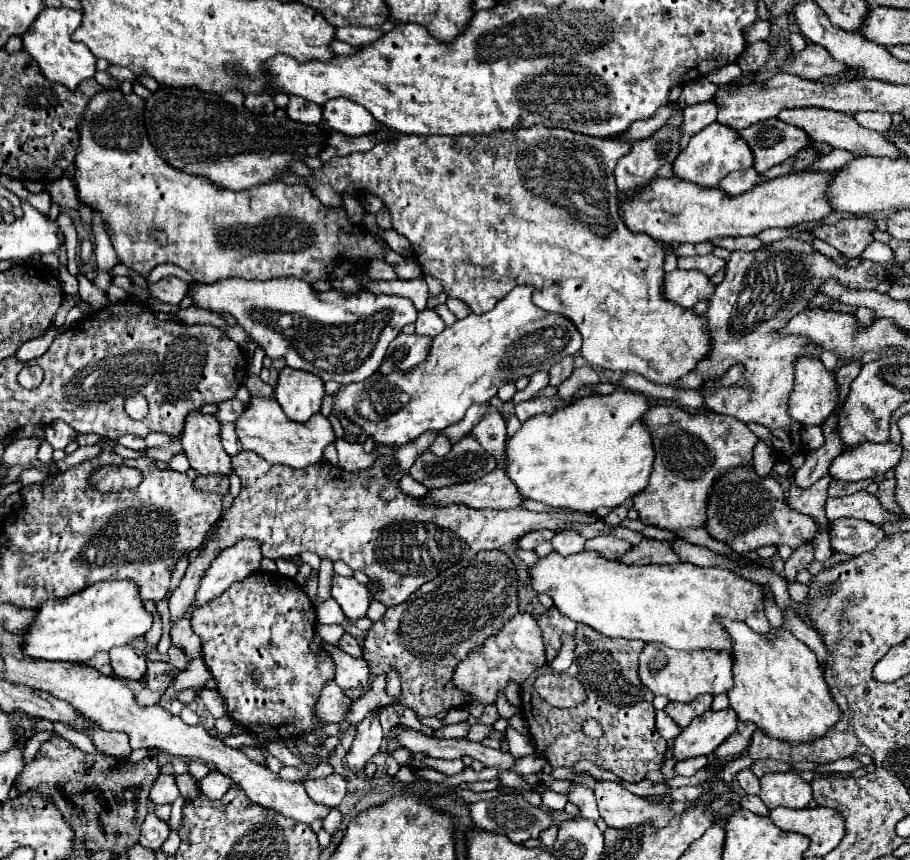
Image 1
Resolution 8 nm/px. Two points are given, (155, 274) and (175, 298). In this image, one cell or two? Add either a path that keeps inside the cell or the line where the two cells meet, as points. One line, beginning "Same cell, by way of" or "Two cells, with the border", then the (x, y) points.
Two cells, with the border (148, 282), (155, 283), (160, 281), (160, 279), (163, 279), (164, 277), (176, 276), (179, 277), (182, 281), (185, 281), (187, 284)

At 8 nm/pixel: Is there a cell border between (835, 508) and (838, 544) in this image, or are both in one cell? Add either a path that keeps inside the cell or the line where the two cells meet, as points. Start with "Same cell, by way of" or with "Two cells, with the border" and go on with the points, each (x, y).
Two cells, with the border (829, 522), (834, 522), (838, 519), (852, 518), (866, 520), (870, 523), (875, 523), (876, 525), (881, 526)

